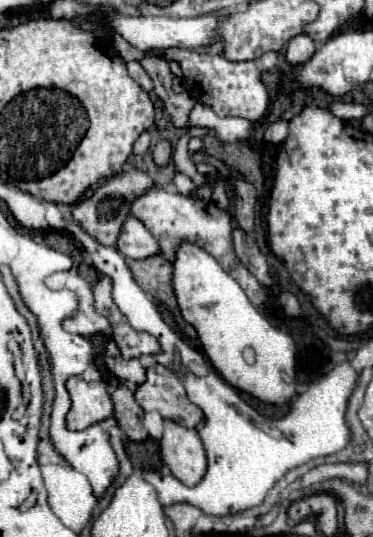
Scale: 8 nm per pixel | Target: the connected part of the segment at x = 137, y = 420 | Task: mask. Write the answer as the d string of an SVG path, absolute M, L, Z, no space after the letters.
M117 387L113 391L113 405L115 405L115 417L121 425L121 429L127 433L131 441L145 441L149 435L143 427L143 409L135 401L135 393L127 387Z

